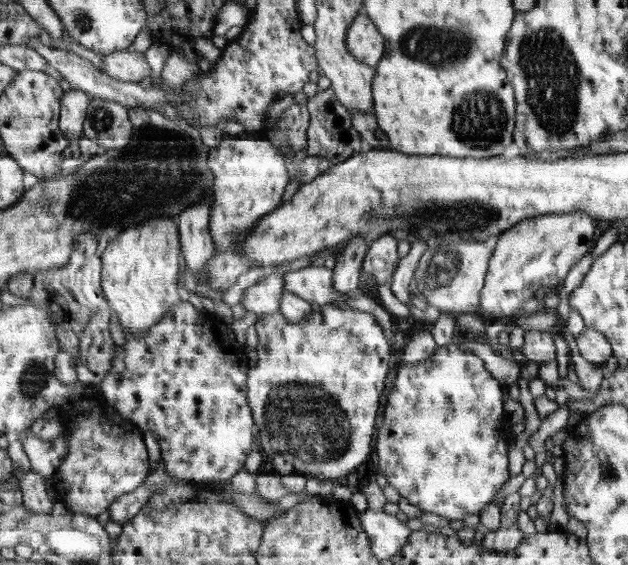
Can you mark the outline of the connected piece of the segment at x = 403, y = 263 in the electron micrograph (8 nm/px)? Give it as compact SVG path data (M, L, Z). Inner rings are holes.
M420 239L420 241L412 241L410 243L410 251L406 253L406 257L402 257L396 265L396 271L392 273L392 279L390 279L390 285L392 285L392 293L402 301L402 303L410 303L408 297L408 281L410 277L414 277L414 271L420 263L420 257L422 253L426 251L426 241Z

